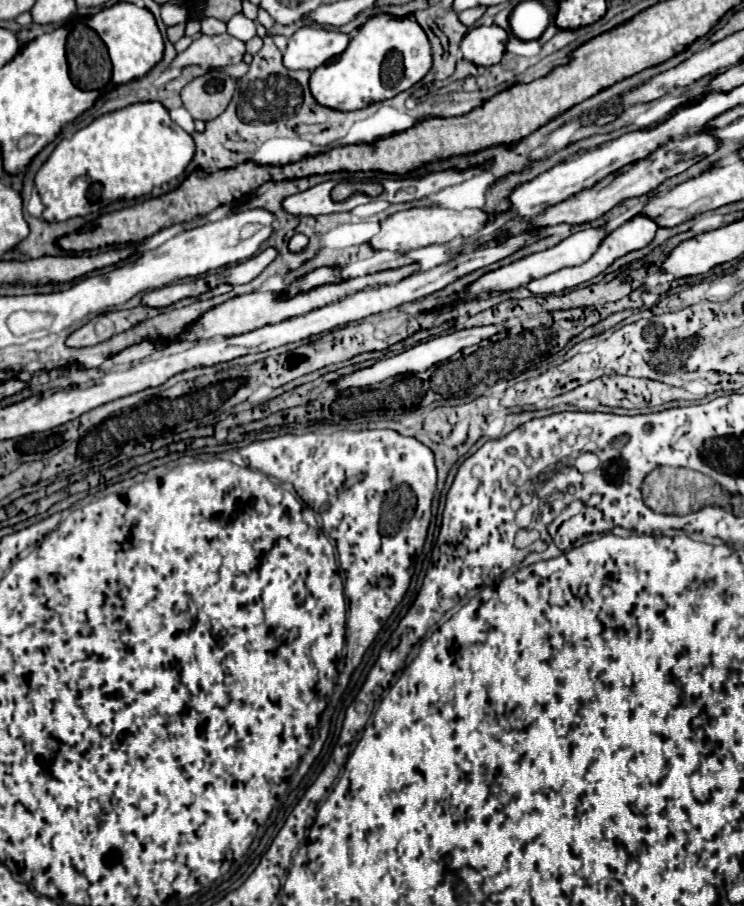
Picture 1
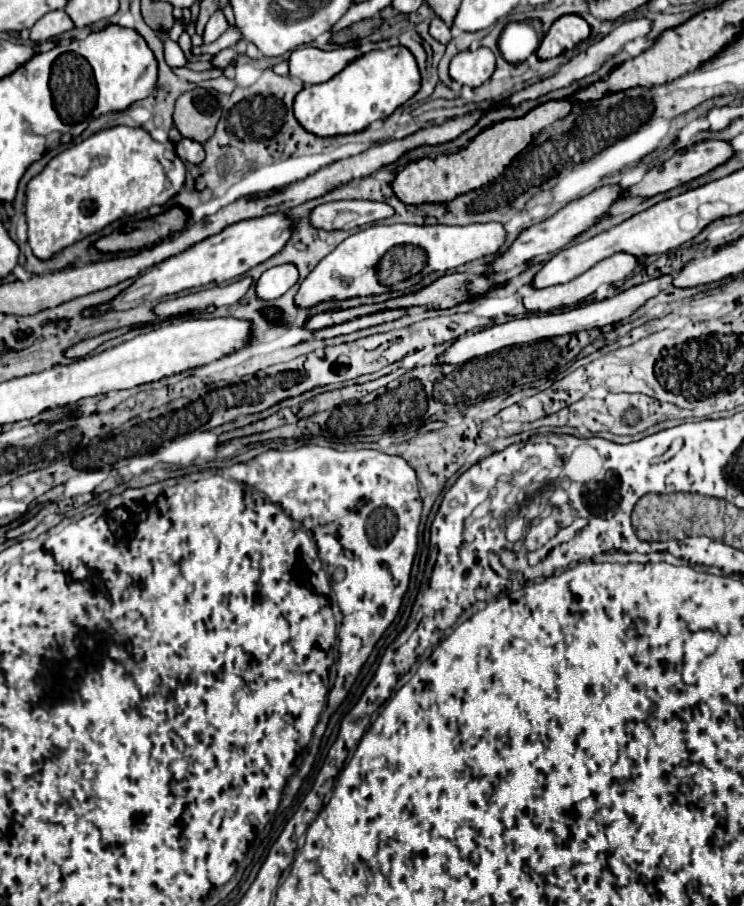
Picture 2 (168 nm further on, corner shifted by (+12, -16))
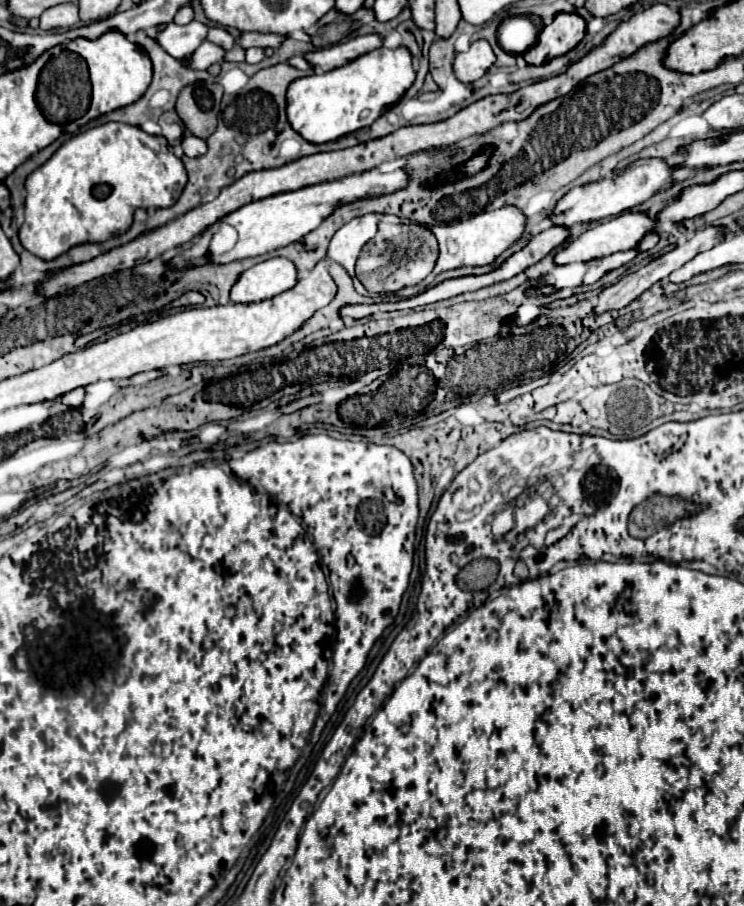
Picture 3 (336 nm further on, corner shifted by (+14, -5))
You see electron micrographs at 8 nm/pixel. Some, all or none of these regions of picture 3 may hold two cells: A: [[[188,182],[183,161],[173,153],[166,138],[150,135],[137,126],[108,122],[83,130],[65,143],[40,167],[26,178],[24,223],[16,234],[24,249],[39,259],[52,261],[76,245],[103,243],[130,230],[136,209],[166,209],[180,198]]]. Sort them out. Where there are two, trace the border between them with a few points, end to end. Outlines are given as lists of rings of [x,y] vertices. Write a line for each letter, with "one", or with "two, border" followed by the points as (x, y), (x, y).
A: one

